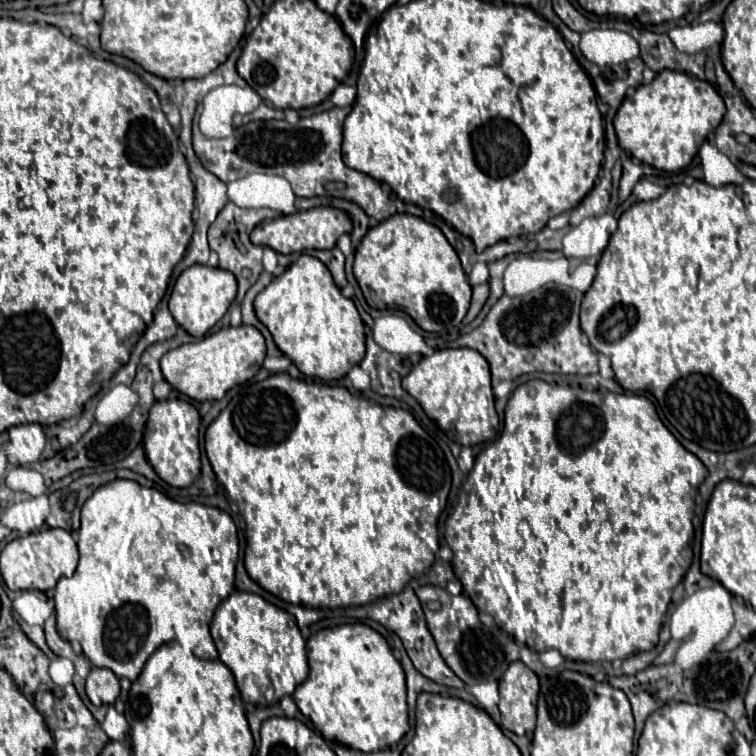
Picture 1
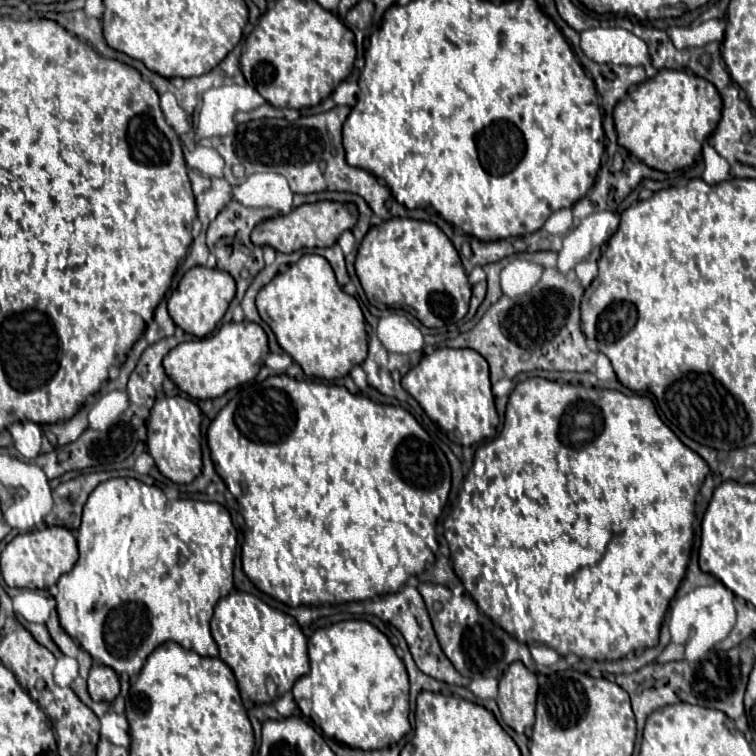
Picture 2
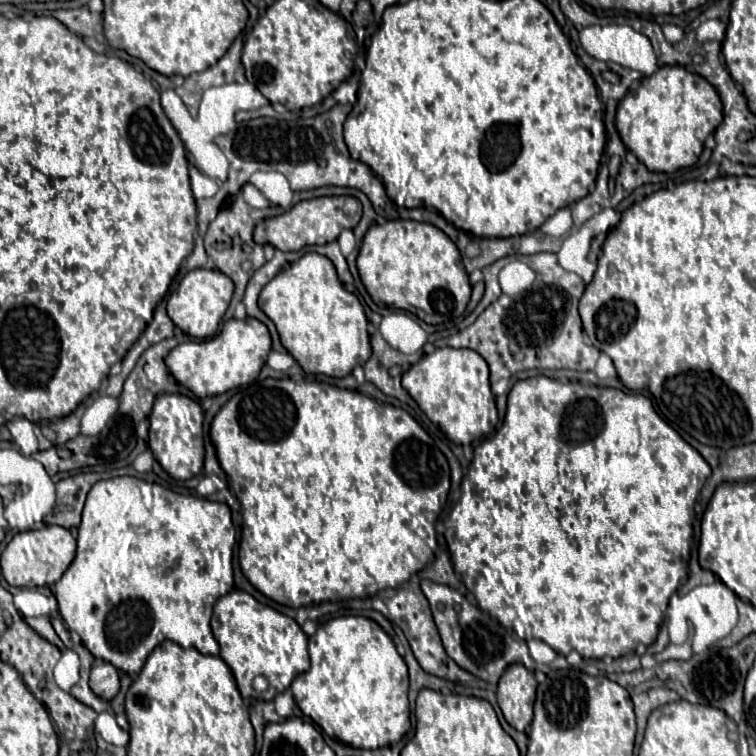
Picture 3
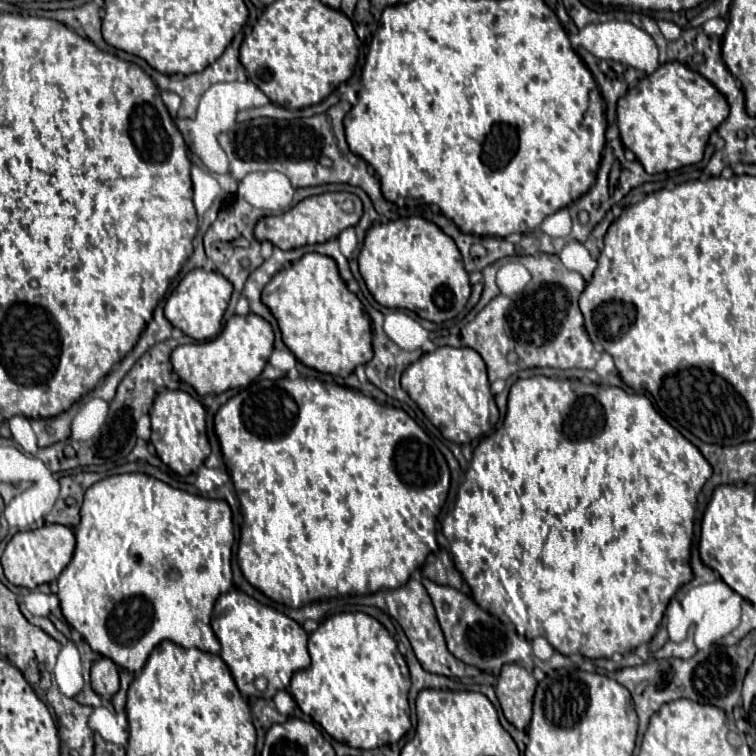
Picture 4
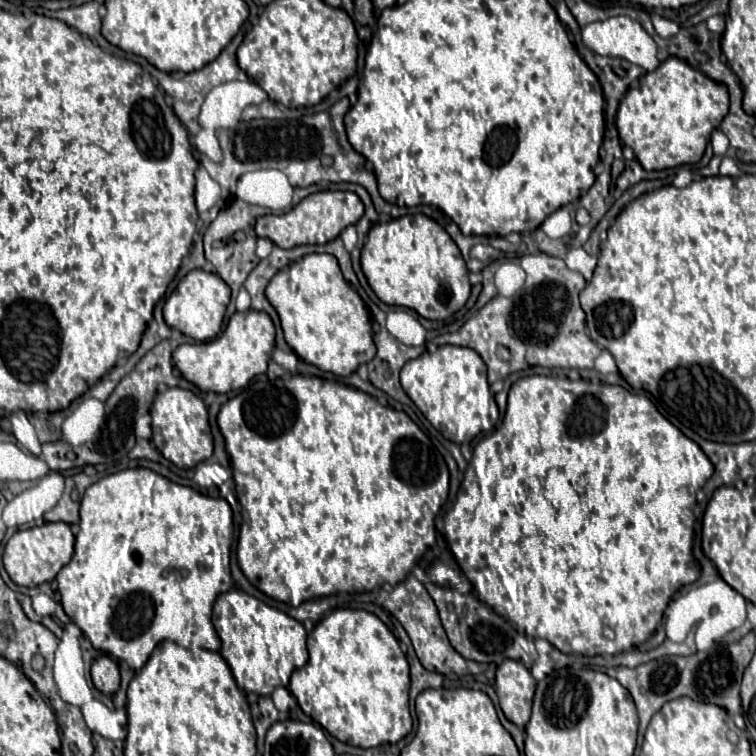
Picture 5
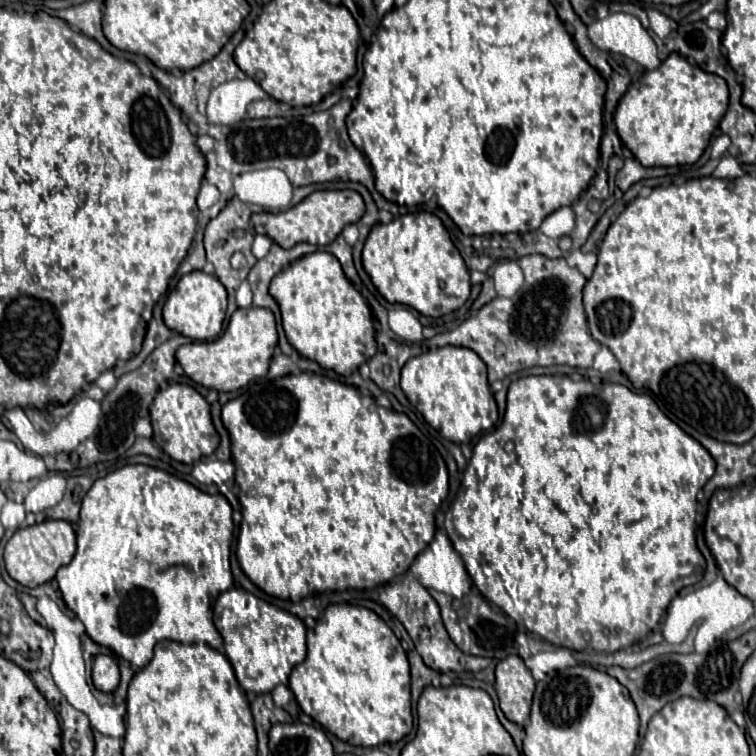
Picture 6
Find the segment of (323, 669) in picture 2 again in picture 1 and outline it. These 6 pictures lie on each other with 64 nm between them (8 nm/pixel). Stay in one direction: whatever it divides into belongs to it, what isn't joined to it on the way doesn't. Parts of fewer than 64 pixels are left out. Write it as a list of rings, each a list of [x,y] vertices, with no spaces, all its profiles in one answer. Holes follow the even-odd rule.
[[[360,622],[342,624],[310,636],[306,642],[306,650],[310,674],[302,684],[296,686],[294,702],[326,740],[334,740],[362,752],[376,752],[388,748],[390,744],[396,744],[410,730],[406,676],[382,634]]]

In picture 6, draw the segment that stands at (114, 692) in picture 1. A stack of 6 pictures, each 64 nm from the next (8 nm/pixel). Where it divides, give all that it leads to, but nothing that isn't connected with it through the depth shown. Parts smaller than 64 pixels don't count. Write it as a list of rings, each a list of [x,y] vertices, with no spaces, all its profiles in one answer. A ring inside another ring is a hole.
[[[96,656],[94,658],[94,666],[92,666],[92,680],[94,686],[102,692],[114,692],[118,682],[120,682],[120,672],[118,672],[118,664],[114,662],[112,656]]]

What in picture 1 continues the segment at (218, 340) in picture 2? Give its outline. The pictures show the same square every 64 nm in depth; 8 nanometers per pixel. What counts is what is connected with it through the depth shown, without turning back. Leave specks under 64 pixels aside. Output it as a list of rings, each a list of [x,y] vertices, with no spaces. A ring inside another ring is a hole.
[[[240,324],[240,326],[226,326],[214,334],[204,336],[198,342],[182,344],[172,352],[166,352],[160,366],[164,378],[176,388],[178,392],[186,394],[192,400],[220,400],[230,388],[250,380],[260,368],[266,358],[266,344],[264,336],[258,328]]]

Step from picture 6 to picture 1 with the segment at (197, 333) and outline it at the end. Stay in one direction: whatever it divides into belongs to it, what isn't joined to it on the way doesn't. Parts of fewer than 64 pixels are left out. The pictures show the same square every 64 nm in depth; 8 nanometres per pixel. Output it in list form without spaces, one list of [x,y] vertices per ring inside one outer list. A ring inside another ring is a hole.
[[[194,264],[186,268],[176,280],[176,286],[170,294],[168,304],[178,326],[182,326],[194,338],[204,338],[204,334],[222,320],[222,316],[226,314],[234,298],[236,298],[236,278],[232,276],[232,272],[222,270],[222,268]]]

